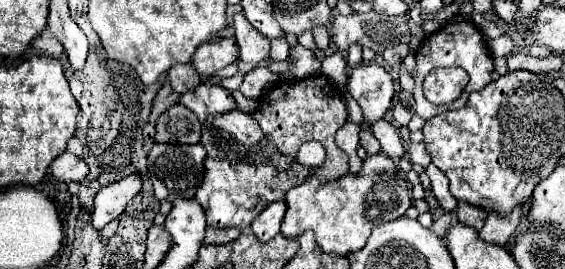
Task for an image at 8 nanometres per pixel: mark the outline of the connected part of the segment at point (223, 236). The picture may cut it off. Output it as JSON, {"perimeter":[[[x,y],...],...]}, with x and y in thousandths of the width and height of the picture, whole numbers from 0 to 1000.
{"perimeter":[[[372,844],[365,851],[365,881],[361,881],[361,911],[404,911],[411,896],[418,896],[428,874],[425,851],[418,844],[404,844],[404,851],[382,851],[375,859]]]}

